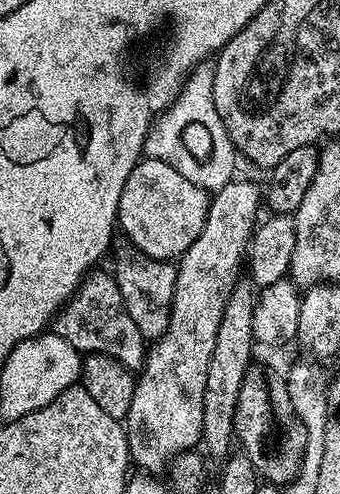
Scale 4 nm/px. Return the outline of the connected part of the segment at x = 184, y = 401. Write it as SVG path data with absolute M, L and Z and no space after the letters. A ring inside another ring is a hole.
M240 177L234 178L210 198L209 212L199 237L195 237L195 241L191 241L191 245L179 257L169 324L162 335L146 350L145 365L136 378L130 411L123 420L125 435L129 438L130 460L136 466L138 463L141 466L138 468L146 472L164 472L176 455L192 451L201 443L203 388L207 386L207 364L211 362L211 353L215 349L215 335L219 333L219 317L223 317L225 299L242 274L249 241L253 238L253 229L259 222L257 210L262 210L262 207L262 188Z

